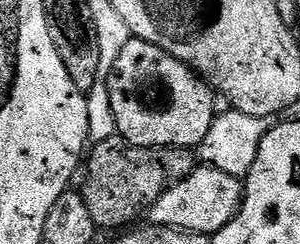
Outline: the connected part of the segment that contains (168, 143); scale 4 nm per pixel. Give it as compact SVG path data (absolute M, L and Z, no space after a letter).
M131 37L128 45L116 57L116 65L108 80L110 86L110 111L114 114L117 134L132 145L141 147L189 147L197 148L205 139L215 119L214 96L209 83L199 79L188 65L172 57L164 49L143 39Z

